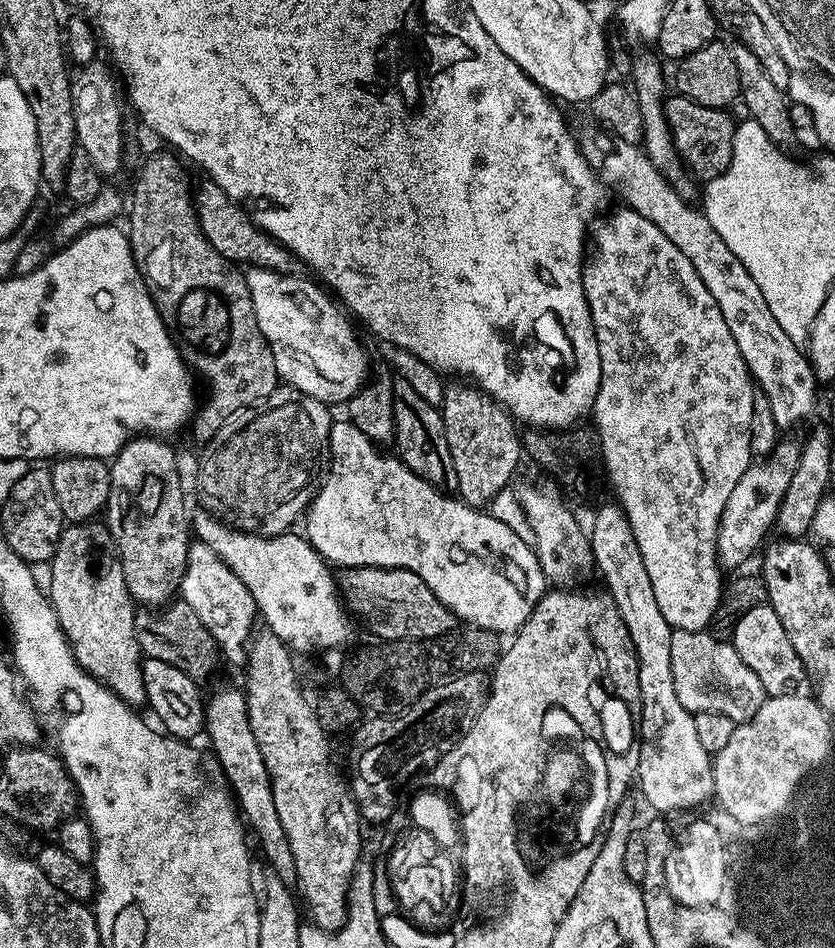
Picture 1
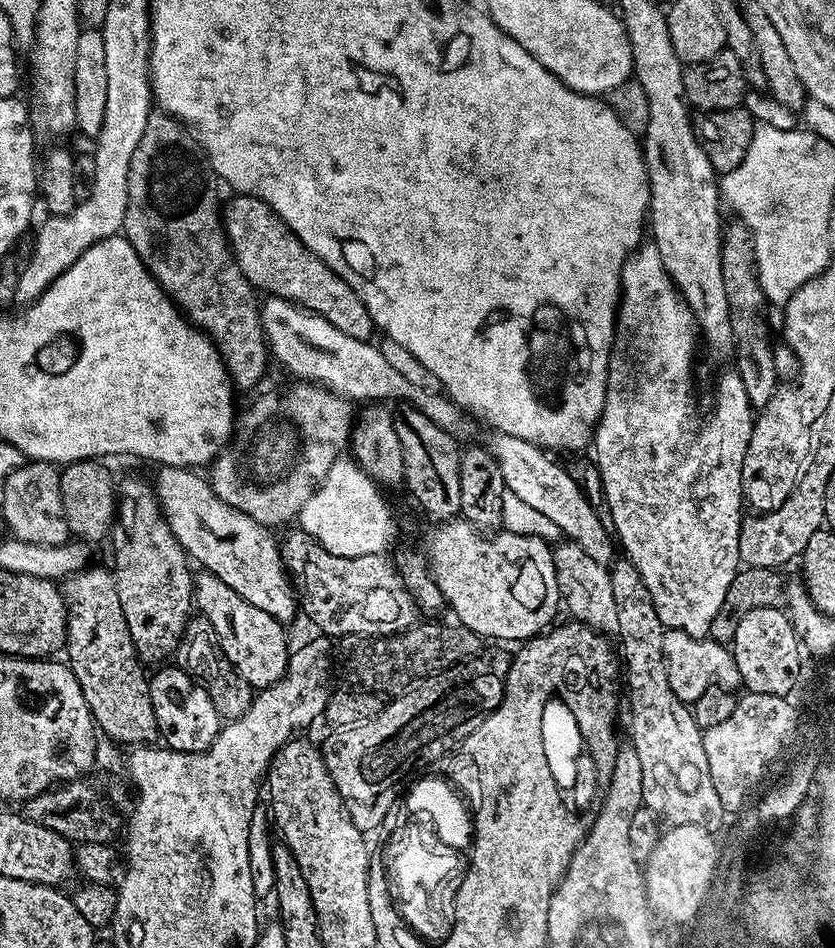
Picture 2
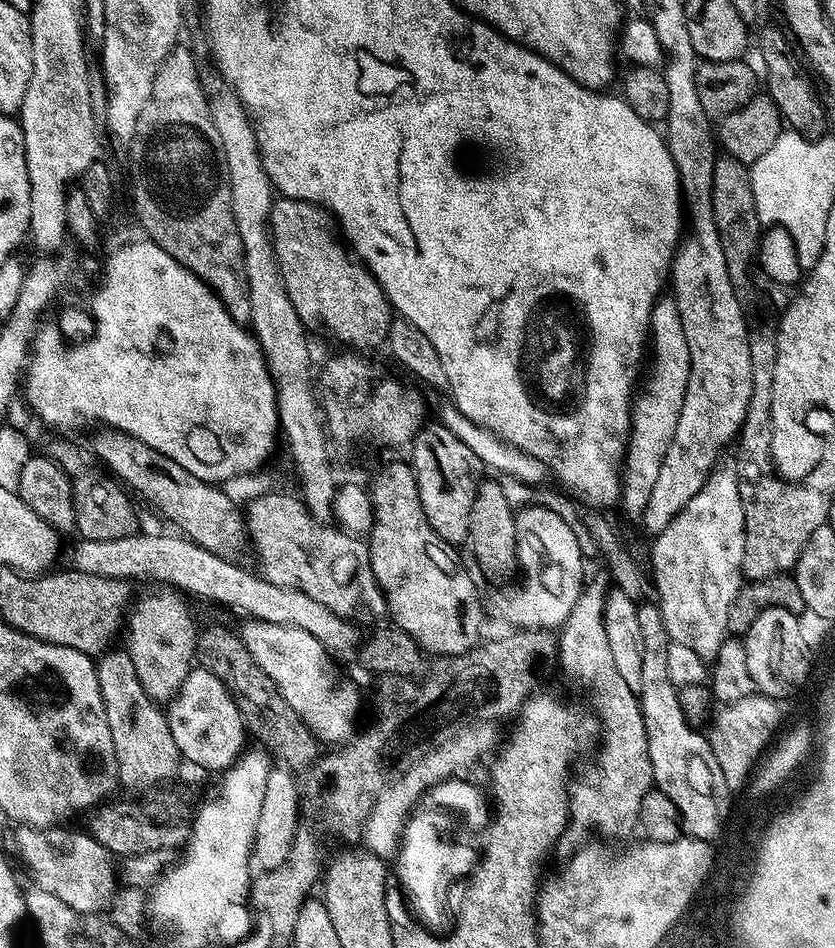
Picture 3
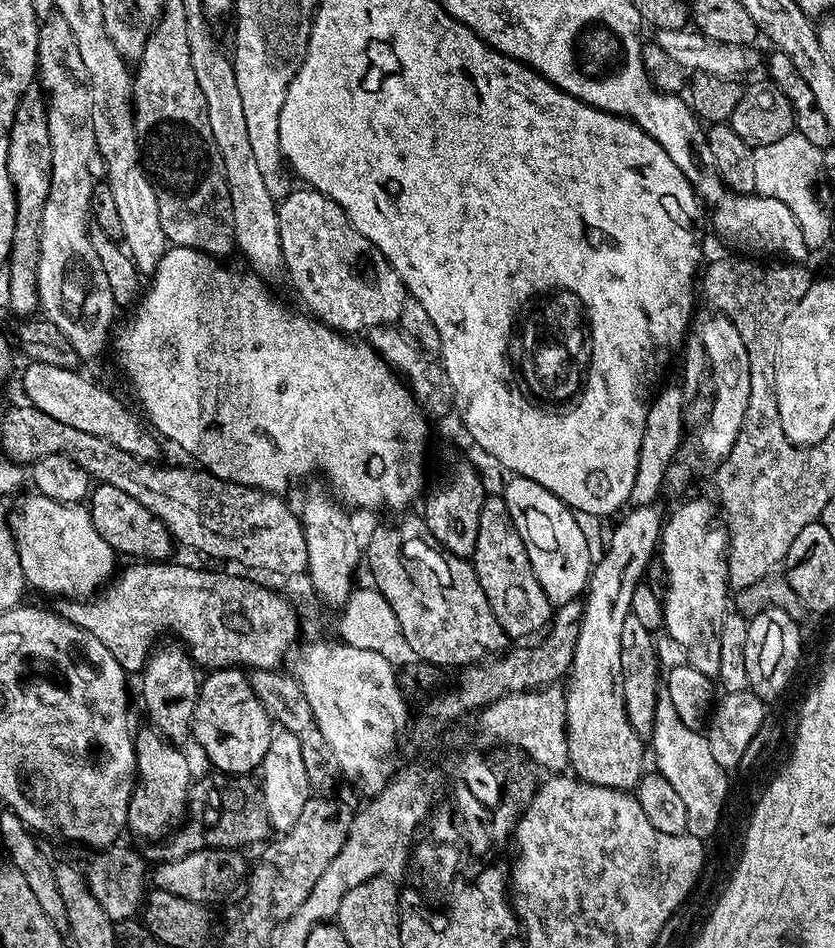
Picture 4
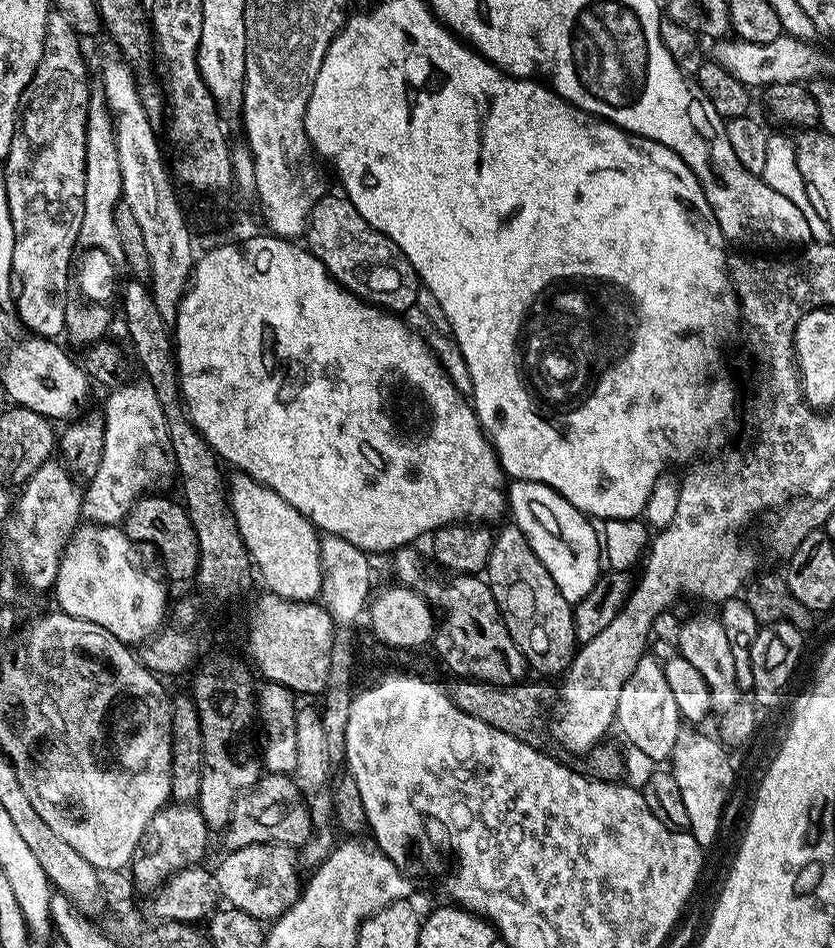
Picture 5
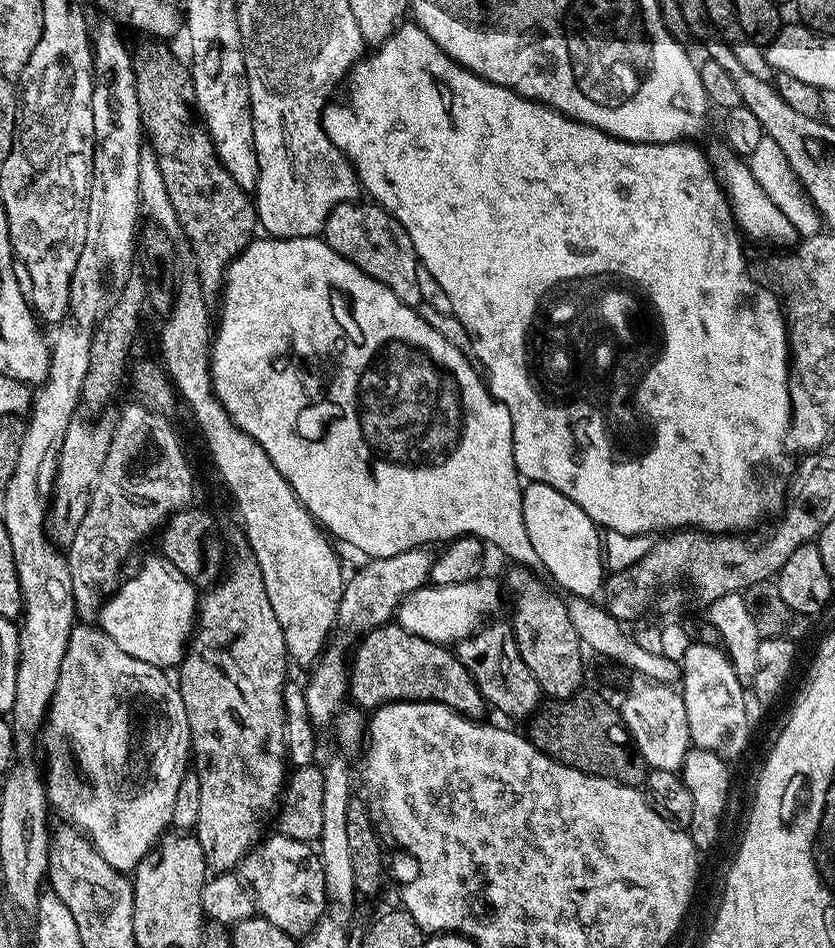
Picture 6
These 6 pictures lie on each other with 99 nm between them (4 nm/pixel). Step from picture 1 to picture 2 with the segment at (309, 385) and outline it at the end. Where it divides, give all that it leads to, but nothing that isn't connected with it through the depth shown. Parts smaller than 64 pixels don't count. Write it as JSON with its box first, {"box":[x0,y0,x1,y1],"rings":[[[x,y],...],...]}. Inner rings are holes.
{"box":[261,297,466,433],"rings":[[[267,297],[261,305],[261,320],[271,353],[298,376],[297,379],[318,383],[356,402],[400,400],[396,402],[408,403],[422,411],[435,425],[451,433],[456,430],[456,424],[466,418],[463,409],[457,407],[445,393],[434,392],[424,387],[426,385],[406,378],[386,360],[379,345],[351,338],[308,308],[292,301]]]}

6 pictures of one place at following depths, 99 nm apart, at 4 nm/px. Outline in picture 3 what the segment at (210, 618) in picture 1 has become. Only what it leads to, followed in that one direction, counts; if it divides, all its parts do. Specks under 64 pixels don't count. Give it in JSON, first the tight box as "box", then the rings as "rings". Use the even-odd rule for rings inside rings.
{"box":[238,619,360,746],"rings":[[[245,619],[245,624],[238,628],[238,635],[246,650],[252,656],[257,666],[274,682],[274,686],[286,698],[286,702],[300,715],[301,720],[308,725],[312,735],[321,741],[329,740],[329,745],[336,746],[347,741],[353,735],[352,727],[356,724],[356,711],[360,708],[360,696],[352,684],[336,684],[332,677],[332,664],[328,661],[330,652],[325,646],[308,634],[306,630],[296,626],[276,625],[274,622]]]}

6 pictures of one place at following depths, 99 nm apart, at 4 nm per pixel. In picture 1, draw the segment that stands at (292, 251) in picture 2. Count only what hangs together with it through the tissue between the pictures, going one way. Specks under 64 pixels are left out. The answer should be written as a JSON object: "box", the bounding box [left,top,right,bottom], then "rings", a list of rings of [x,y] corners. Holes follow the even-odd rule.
{"box":[194,179,294,273],"rings":[[[201,179],[199,188],[194,192],[196,205],[196,221],[200,224],[202,234],[210,246],[227,260],[239,262],[244,266],[267,268],[270,271],[291,273],[294,257],[287,248],[284,248],[267,232],[264,232],[253,222],[248,213],[239,204],[228,199],[228,195],[216,185],[213,180]]]}

